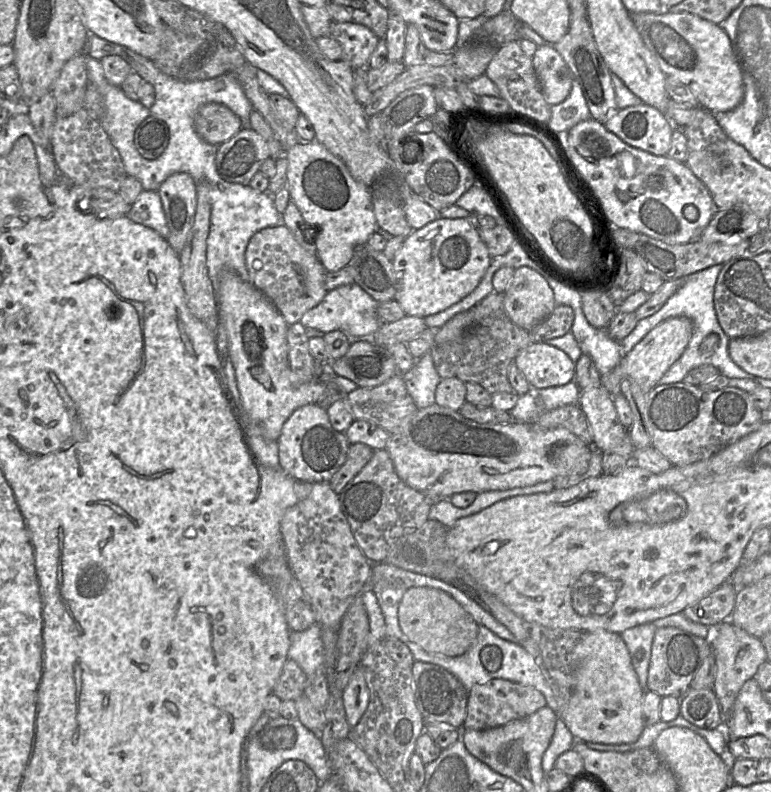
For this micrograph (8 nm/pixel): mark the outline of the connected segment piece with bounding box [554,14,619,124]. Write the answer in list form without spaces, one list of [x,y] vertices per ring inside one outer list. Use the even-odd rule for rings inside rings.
[[[573,16],[565,36],[556,44],[574,79],[580,84],[592,119],[605,123],[618,112],[611,72],[601,56],[592,32],[588,16]]]

